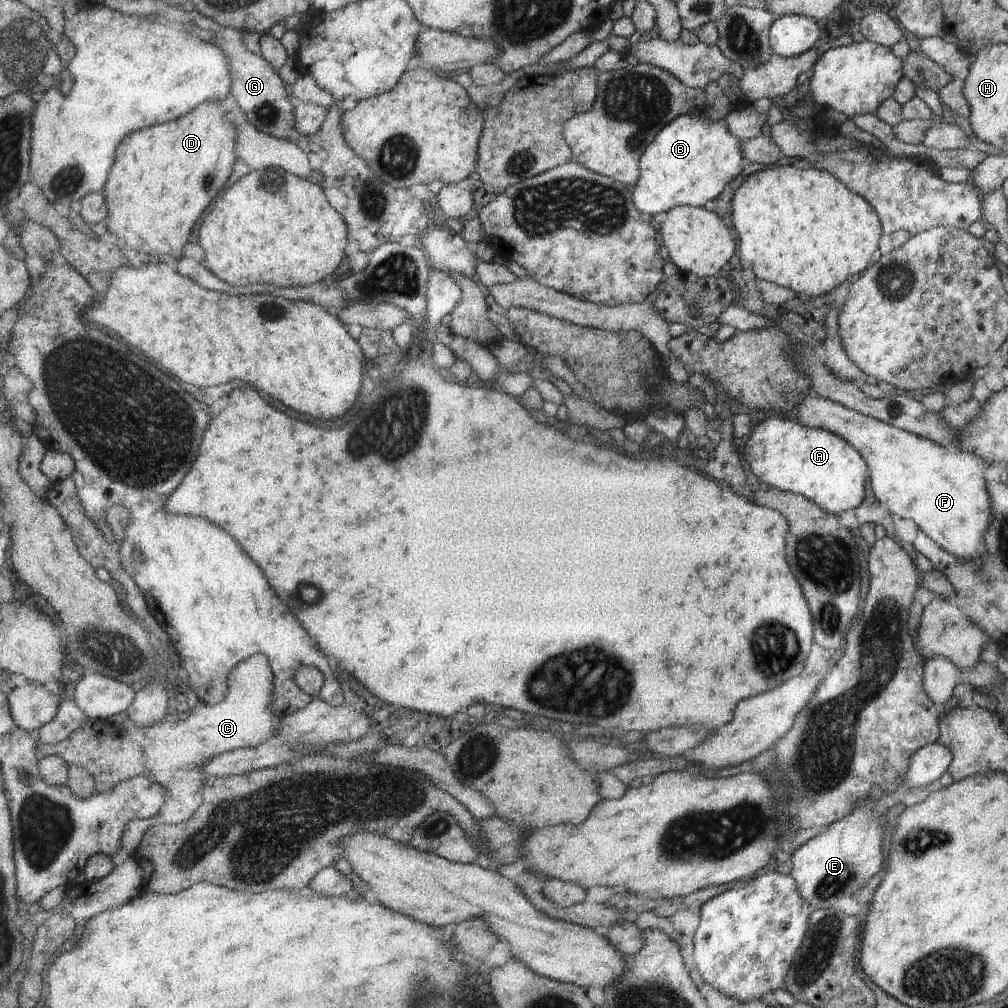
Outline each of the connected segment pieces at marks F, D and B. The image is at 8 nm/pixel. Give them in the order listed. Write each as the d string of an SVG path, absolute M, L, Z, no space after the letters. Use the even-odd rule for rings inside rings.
M822 397L803 398L794 408L791 416L802 426L822 429L843 438L854 450L857 450L867 466L867 484L872 488L875 499L889 513L901 519L911 520L941 551L961 561L975 561L986 554L984 535L991 521L991 508L983 478L988 468L985 460L974 453L934 444L928 439L858 414Z
M206 101L175 122L135 132L127 136L116 152L115 172L110 173L111 180L105 188L109 212L107 228L135 251L147 254L155 261L165 254L175 260L182 258L183 246L189 242L193 226L209 204L219 197L233 174L239 157L236 151L239 130L227 120L227 110L221 108L220 101Z
M684 115L671 122L647 148L640 164L642 178L635 186L634 202L649 215L668 213L673 208L690 205L704 207L723 187L741 174L741 140L733 136L725 120L713 121L707 115Z

